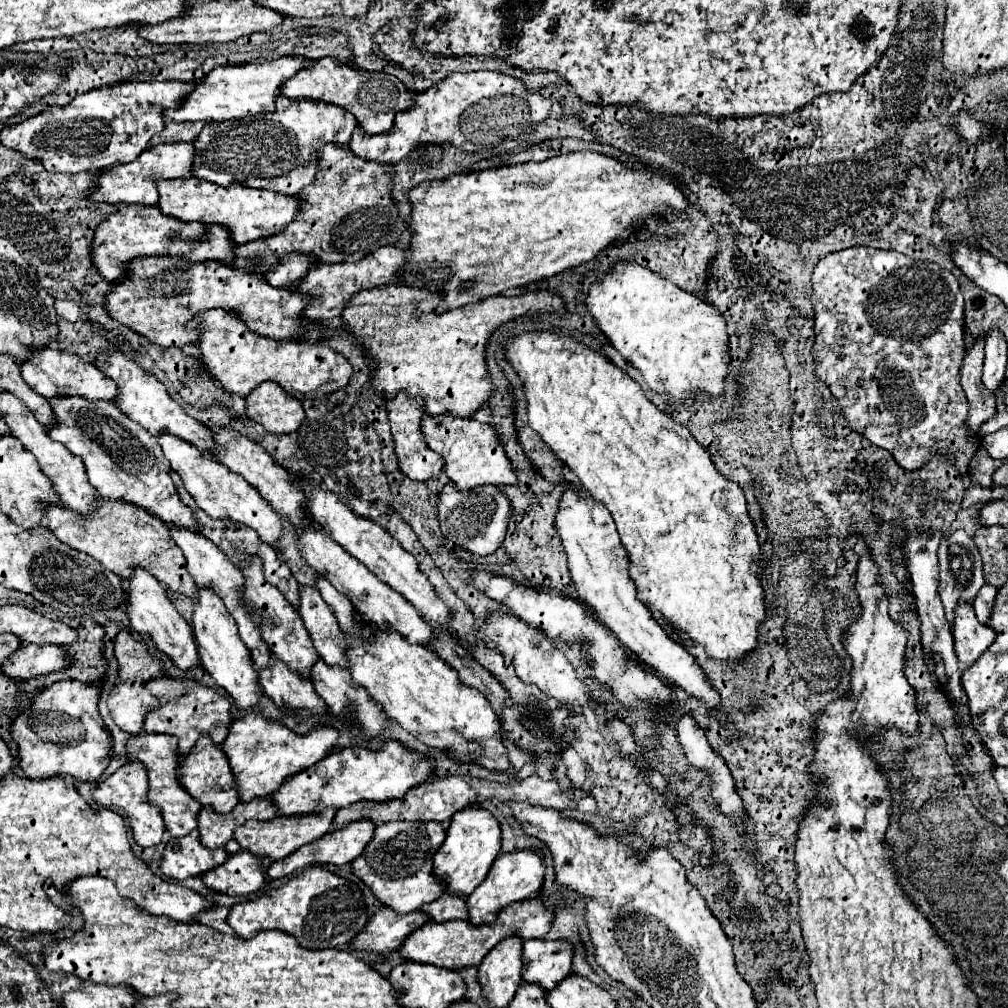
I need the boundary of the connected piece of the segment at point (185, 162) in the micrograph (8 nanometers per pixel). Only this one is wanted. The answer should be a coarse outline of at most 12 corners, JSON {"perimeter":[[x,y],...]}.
{"perimeter":[[191,142],[159,144],[97,178],[95,202],[157,204],[157,182],[193,176]]}

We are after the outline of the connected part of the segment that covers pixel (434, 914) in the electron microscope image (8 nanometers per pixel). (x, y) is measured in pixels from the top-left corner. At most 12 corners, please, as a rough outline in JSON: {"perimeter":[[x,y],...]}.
{"perimeter":[[443,894],[425,904],[435,922],[467,920],[465,896]]}

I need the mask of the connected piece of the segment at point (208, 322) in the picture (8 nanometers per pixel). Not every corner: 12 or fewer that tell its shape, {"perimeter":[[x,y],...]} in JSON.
{"perimeter":[[233,310],[199,314],[209,374],[249,396],[275,380],[293,396],[345,388],[329,346],[273,342]]}

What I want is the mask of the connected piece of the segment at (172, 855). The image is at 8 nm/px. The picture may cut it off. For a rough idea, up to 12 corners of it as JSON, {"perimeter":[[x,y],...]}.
{"perimeter":[[199,832],[169,838],[161,870],[183,880],[227,858],[225,848],[205,848]]}

